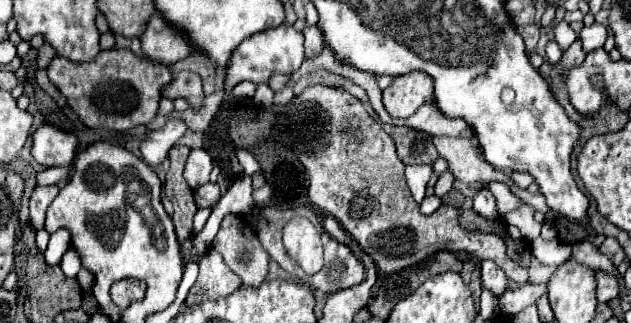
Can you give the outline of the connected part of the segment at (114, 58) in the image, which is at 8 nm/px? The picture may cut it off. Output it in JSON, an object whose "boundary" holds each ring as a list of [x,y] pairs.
{"boundary":[[[127,48],[101,50],[93,62],[85,64],[55,56],[47,66],[47,76],[87,128],[105,126],[109,130],[129,130],[139,124],[149,124],[157,116],[161,88],[171,82],[167,66],[139,58]]]}

